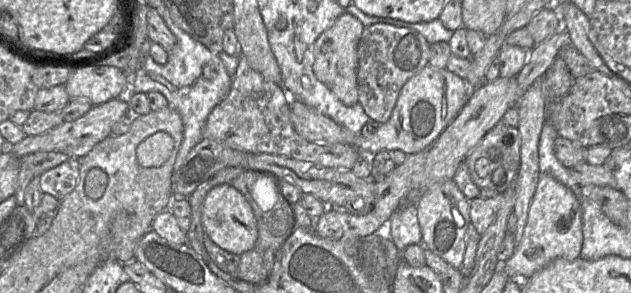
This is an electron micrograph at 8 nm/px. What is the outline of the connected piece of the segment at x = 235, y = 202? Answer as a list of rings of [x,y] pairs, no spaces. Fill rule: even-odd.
[[[230,184],[212,188],[202,206],[201,223],[204,233],[220,248],[241,255],[253,249],[258,238],[257,221],[246,198]]]

